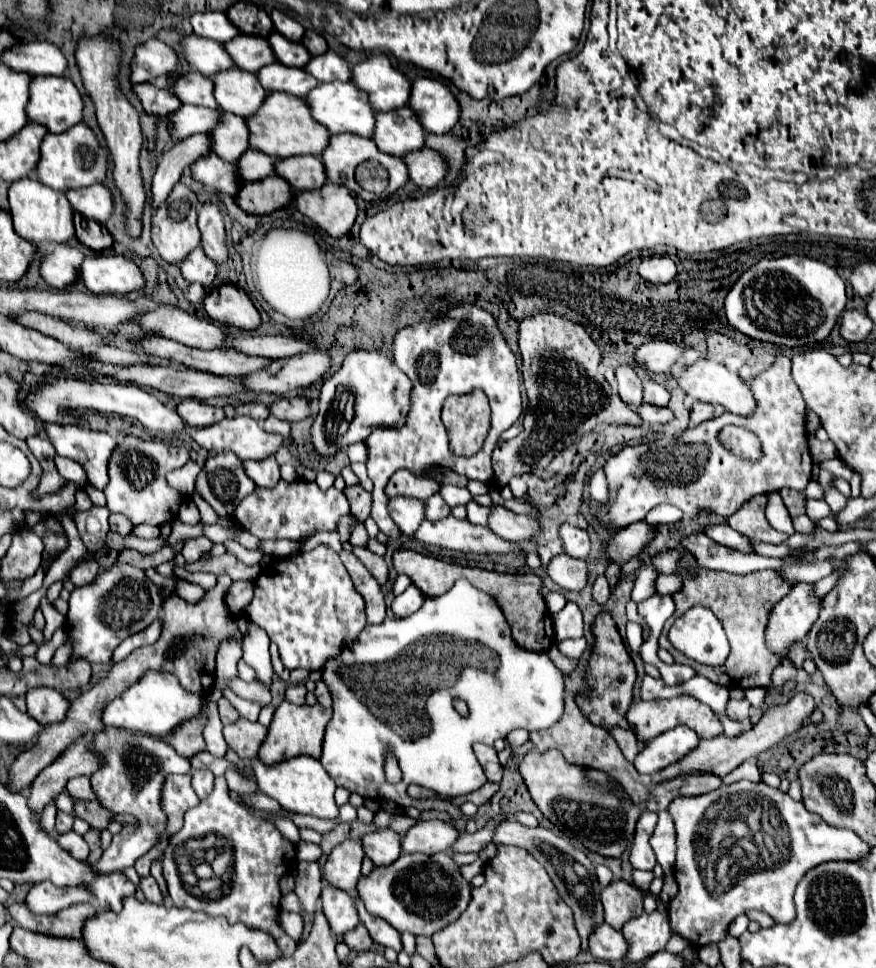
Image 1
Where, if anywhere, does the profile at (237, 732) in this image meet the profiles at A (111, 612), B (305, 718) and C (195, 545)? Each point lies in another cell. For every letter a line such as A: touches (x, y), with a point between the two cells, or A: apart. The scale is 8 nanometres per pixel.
A: apart
B: touches (264, 741)
C: apart

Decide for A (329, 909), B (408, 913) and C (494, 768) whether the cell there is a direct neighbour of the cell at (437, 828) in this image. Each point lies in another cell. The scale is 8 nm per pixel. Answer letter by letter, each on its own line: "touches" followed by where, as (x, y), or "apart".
A: apart
B: touches (425, 853)
C: apart

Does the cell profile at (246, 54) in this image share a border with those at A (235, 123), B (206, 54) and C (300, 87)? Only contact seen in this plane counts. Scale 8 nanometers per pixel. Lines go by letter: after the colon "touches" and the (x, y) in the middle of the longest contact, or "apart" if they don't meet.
A: apart
B: touches (230, 55)
C: touches (266, 65)

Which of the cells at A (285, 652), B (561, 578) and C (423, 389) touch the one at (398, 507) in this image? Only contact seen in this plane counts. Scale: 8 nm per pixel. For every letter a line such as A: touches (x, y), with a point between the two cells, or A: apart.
A: apart
B: apart
C: touches (393, 519)

